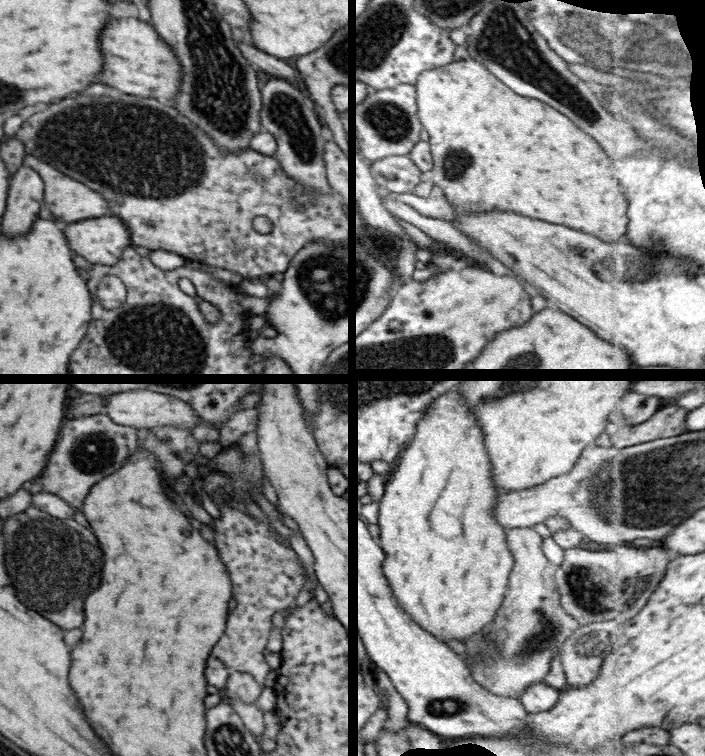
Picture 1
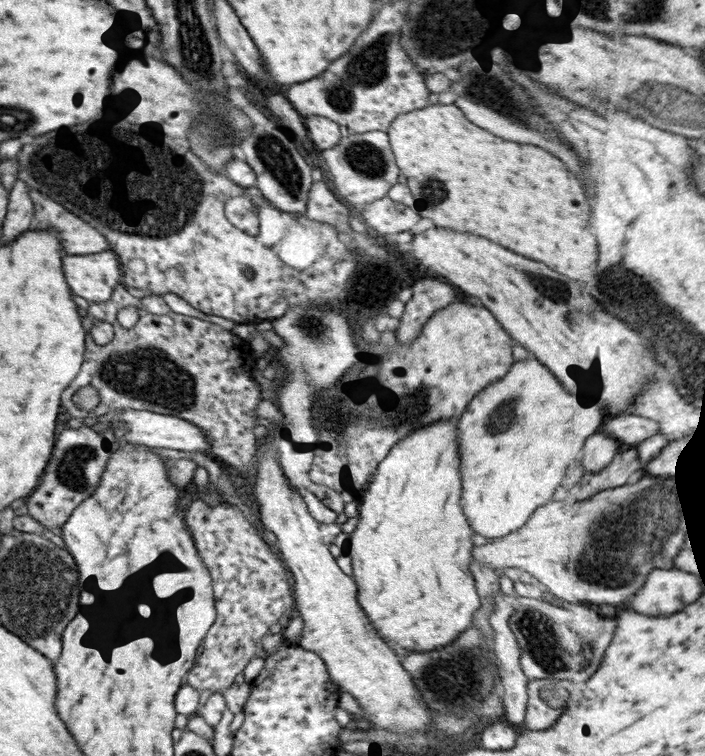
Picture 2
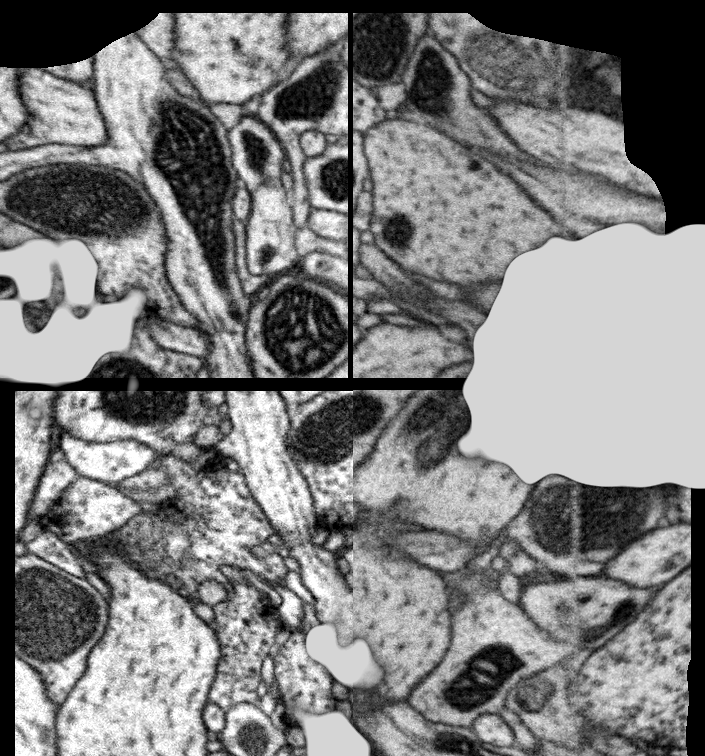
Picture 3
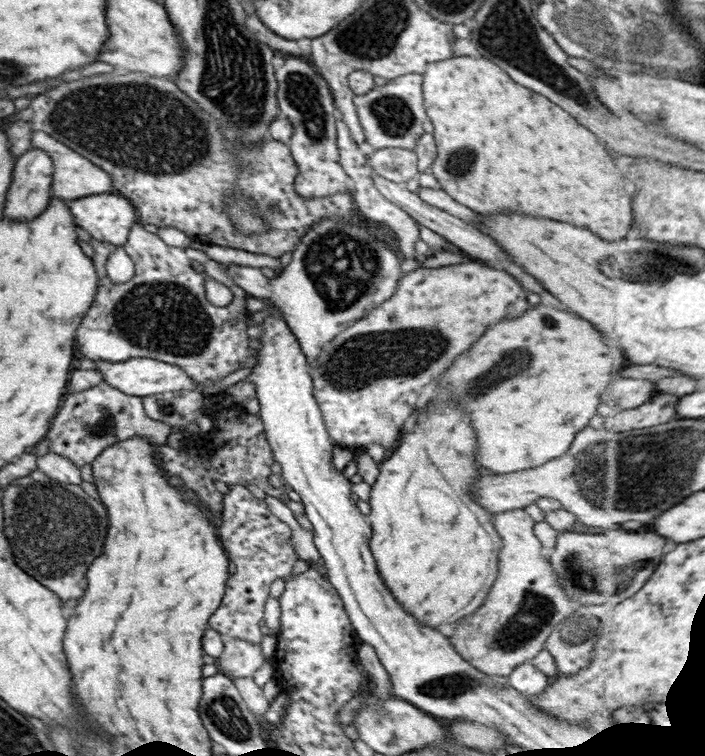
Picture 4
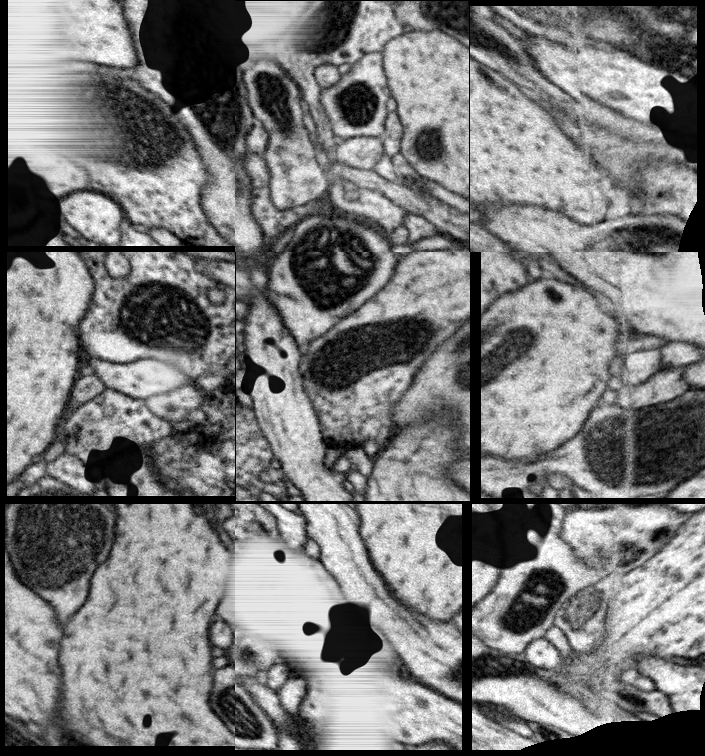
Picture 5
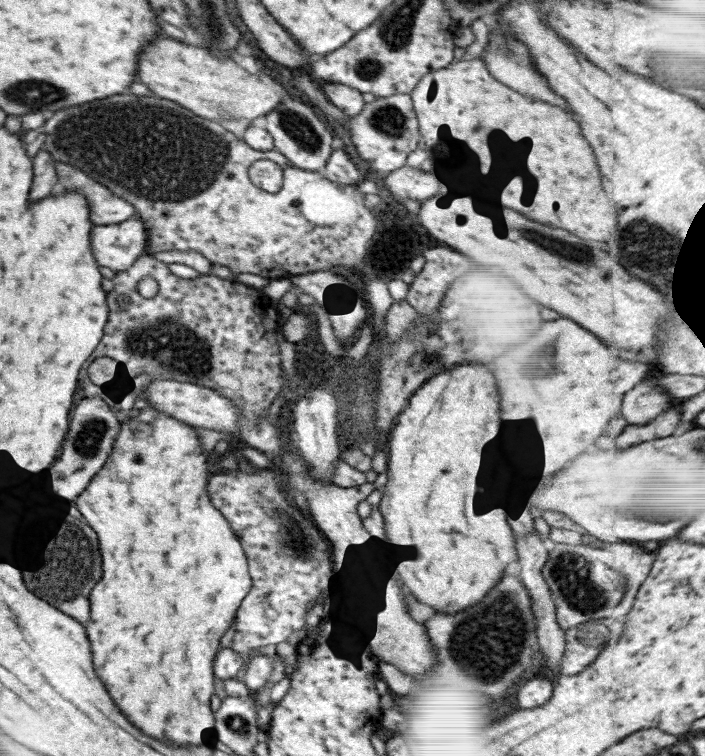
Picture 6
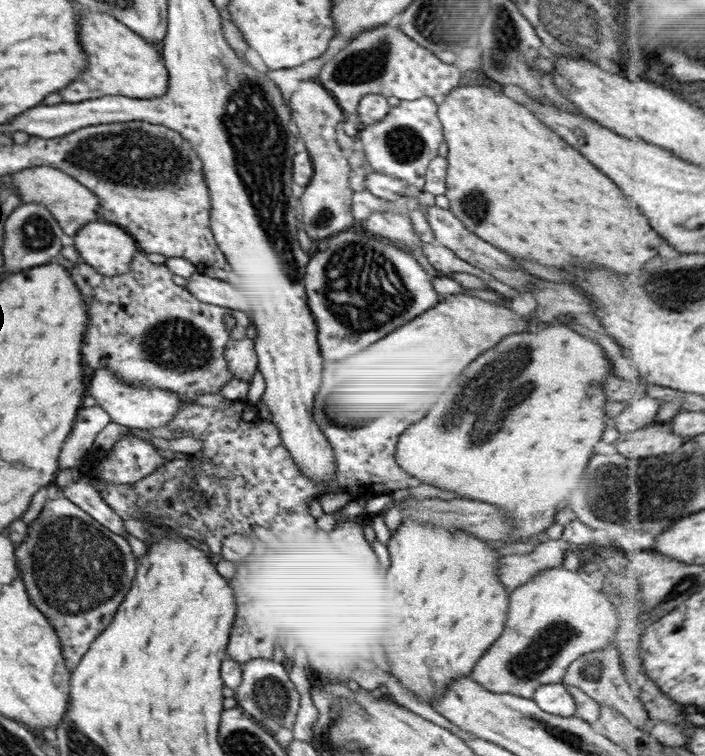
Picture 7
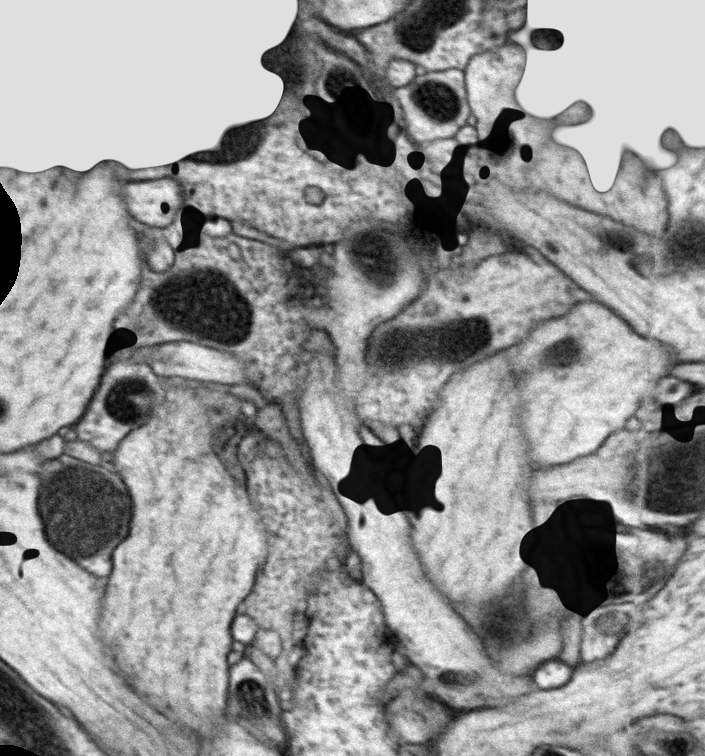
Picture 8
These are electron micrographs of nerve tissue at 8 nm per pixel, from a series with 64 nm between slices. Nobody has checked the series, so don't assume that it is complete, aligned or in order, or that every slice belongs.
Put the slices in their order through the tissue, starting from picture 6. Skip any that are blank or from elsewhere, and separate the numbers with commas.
6, 2, 8, 1, 4, 5, 3, 7

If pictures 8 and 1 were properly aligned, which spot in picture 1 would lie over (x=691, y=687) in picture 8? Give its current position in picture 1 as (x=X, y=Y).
(x=678, y=700)

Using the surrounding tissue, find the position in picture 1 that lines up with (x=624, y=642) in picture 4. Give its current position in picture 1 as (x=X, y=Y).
(x=635, y=657)

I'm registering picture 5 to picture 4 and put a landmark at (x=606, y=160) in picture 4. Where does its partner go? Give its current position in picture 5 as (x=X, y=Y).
(x=571, y=140)

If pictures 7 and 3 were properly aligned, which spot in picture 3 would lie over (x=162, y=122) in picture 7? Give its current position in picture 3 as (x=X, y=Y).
(x=100, y=166)

